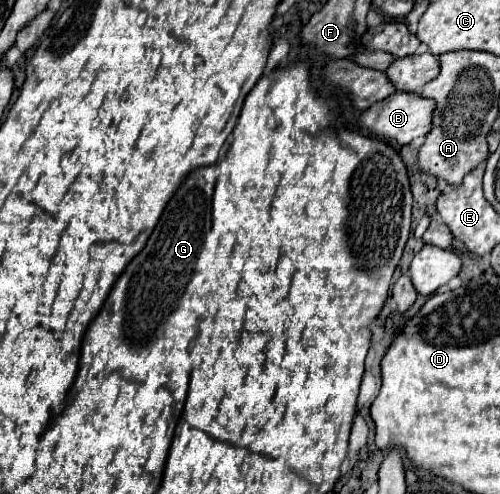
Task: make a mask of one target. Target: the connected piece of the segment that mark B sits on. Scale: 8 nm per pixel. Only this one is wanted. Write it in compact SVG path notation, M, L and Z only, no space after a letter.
M395 91L393 95L385 97L383 101L373 103L367 111L363 111L357 117L357 125L361 129L367 129L371 137L375 139L385 139L385 141L393 141L399 147L407 145L411 139L415 137L423 137L429 131L431 125L431 113L433 113L433 101L431 99L423 99L417 93L399 93Z

